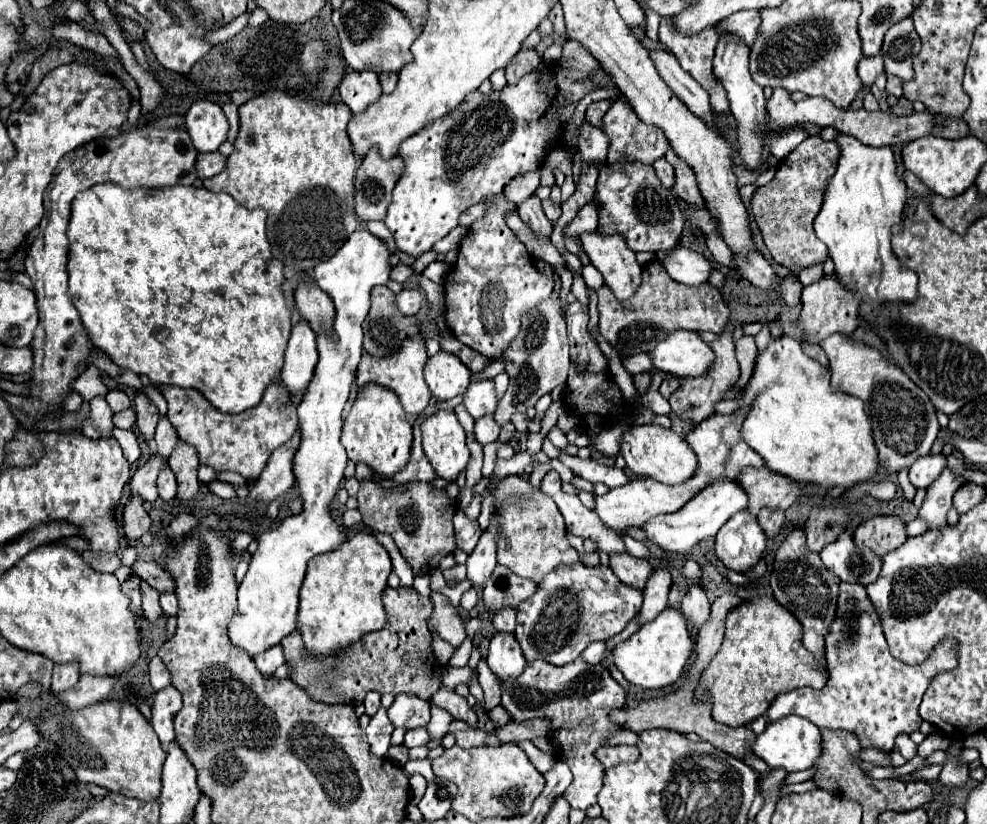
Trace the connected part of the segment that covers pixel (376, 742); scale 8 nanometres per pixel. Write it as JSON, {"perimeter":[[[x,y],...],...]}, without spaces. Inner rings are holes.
{"perimeter":[[[381,707],[369,721],[365,733],[367,733],[367,739],[369,739],[369,751],[375,755],[375,757],[387,757],[387,749],[389,749],[389,739],[391,739],[391,733],[393,733],[393,725],[387,717],[387,711]]]}

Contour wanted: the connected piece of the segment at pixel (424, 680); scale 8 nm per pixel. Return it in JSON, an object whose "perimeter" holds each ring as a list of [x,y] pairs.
{"perimeter":[[[387,587],[383,591],[383,607],[387,613],[387,623],[383,629],[371,633],[369,637],[357,641],[341,653],[341,657],[309,657],[305,659],[305,645],[301,641],[299,629],[293,631],[285,641],[281,641],[285,661],[291,667],[291,681],[305,689],[313,701],[327,705],[361,705],[367,691],[377,693],[413,693],[419,699],[431,699],[441,687],[443,665],[435,659],[431,649],[431,633],[427,629],[427,619],[433,611],[429,597],[419,597],[417,591],[407,587]]]}

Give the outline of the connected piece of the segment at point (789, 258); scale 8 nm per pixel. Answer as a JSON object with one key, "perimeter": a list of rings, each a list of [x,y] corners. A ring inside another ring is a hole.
{"perimeter":[[[819,135],[809,137],[779,163],[775,177],[767,185],[757,187],[751,197],[751,211],[771,257],[775,259],[775,263],[787,267],[795,275],[801,269],[809,265],[819,265],[827,259],[827,245],[819,241],[813,233],[813,217],[817,217],[817,209],[821,209],[821,193],[825,193],[825,181],[833,177],[833,169],[837,169],[837,143],[823,141]]]}

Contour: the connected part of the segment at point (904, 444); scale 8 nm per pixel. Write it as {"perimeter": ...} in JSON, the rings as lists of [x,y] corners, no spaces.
{"perimeter":[[[831,335],[819,345],[829,357],[829,369],[833,373],[831,385],[865,401],[881,465],[897,473],[901,467],[909,467],[921,455],[927,455],[939,433],[935,407],[929,397],[895,363],[885,361],[879,351],[855,343],[851,337]]]}

